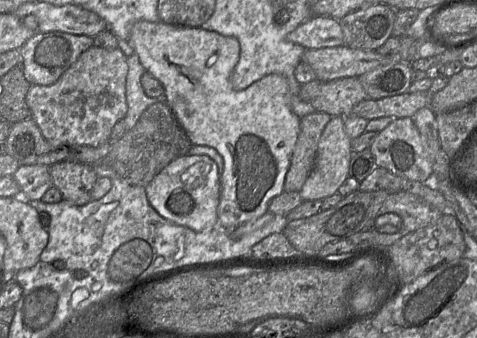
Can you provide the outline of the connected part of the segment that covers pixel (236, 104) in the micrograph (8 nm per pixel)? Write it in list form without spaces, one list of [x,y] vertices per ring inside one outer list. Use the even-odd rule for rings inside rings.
[[[145,20],[137,21],[130,30],[128,40],[135,54],[139,57],[146,72],[155,77],[164,88],[165,101],[171,108],[175,118],[184,129],[192,145],[205,145],[218,151],[224,161],[224,171],[220,179],[220,199],[218,204],[218,227],[235,228],[243,223],[255,221],[268,211],[268,205],[272,198],[284,191],[284,181],[290,166],[291,156],[300,131],[300,118],[294,114],[290,106],[290,89],[286,78],[280,74],[266,75],[254,82],[246,89],[235,90],[230,82],[232,72],[240,57],[240,43],[235,37],[223,36],[214,31],[207,31],[202,28],[192,28],[167,24],[162,21],[149,22]]]

